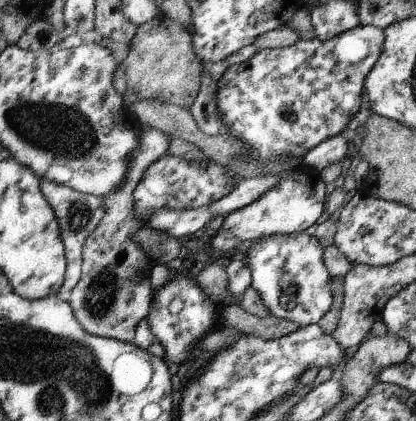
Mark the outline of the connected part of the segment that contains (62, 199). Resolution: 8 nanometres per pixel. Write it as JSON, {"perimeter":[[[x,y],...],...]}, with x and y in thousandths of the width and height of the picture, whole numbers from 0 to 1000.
{"perimeter":[[[103,428],[101,449],[113,468],[113,477],[123,482],[123,489],[130,494],[144,534],[154,534],[151,582],[163,584],[163,660],[154,658],[154,679],[147,679],[142,689],[154,698],[154,694],[173,694],[173,689],[188,679],[197,660],[200,584],[207,580],[207,570],[219,551],[238,534],[257,496],[248,489],[248,477],[240,468],[185,454],[149,435]]]}

